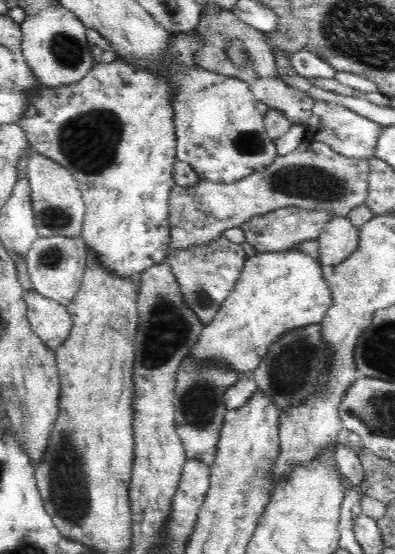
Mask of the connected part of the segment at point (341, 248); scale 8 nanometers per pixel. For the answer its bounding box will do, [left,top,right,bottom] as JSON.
[319,215,360,266]

